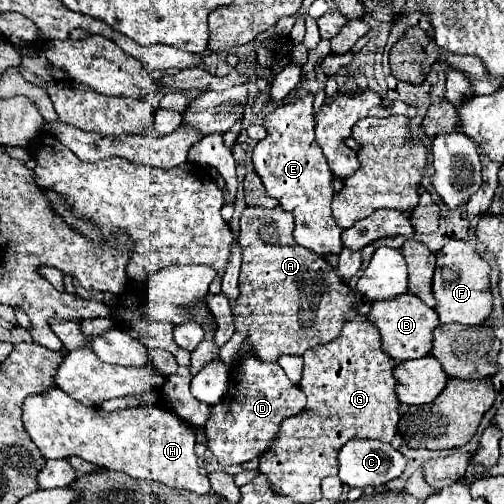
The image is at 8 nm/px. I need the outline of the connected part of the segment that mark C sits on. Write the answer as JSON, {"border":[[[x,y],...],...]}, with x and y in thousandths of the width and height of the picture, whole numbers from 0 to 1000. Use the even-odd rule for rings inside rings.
{"border":[[[698,869],[690,873],[675,897],[671,897],[671,925],[675,925],[675,937],[671,937],[671,948],[687,960],[687,964],[710,964],[710,968],[730,968],[730,964],[758,964],[766,960],[770,952],[782,952],[790,948],[798,937],[802,937],[802,925],[806,925],[806,909],[786,893],[778,889],[774,881],[766,877],[754,877],[754,873],[722,873],[722,869]]]}

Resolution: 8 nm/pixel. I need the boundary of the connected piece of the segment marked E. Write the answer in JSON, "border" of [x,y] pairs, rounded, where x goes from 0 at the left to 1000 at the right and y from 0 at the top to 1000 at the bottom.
{"border":[[[607,190],[583,206],[567,206],[532,222],[524,234],[524,254],[532,266],[508,286],[500,317],[532,389],[548,393],[556,409],[583,429],[583,476],[639,508],[655,500],[671,504],[679,496],[679,452],[667,448],[655,417],[655,397],[663,385],[659,341],[651,337],[647,313],[623,278],[619,198],[623,190]]]}

